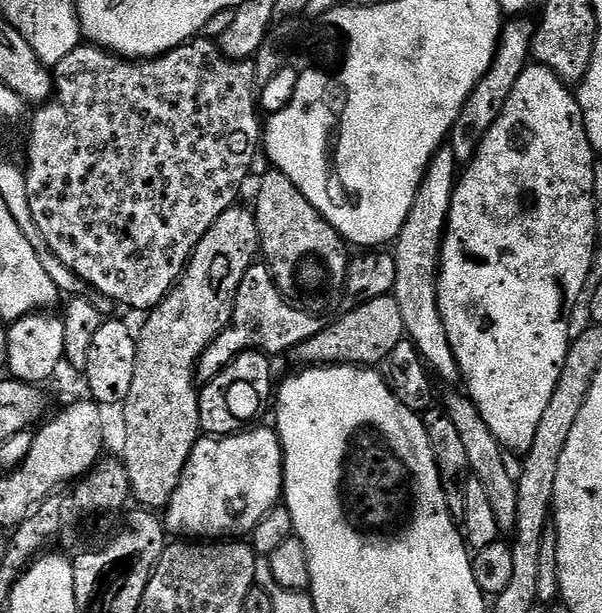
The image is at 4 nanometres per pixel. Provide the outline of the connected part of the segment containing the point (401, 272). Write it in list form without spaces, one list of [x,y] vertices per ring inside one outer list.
[[[448,147],[438,149],[415,195],[411,215],[407,215],[407,223],[403,223],[396,241],[391,245],[395,259],[395,287],[391,296],[395,303],[399,303],[399,311],[403,311],[405,336],[413,342],[419,355],[438,378],[441,376],[443,380],[455,383],[461,381],[461,372],[455,351],[451,351],[451,343],[447,339],[447,329],[443,327],[443,317],[439,315],[437,275],[441,272],[441,244],[445,238],[445,226],[449,224],[451,199],[458,176],[459,163],[455,159],[455,151]]]

